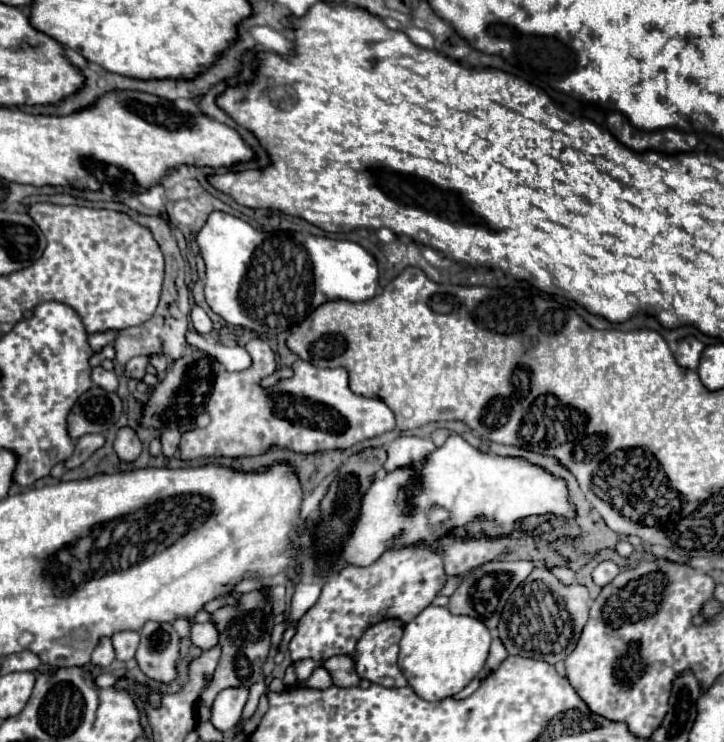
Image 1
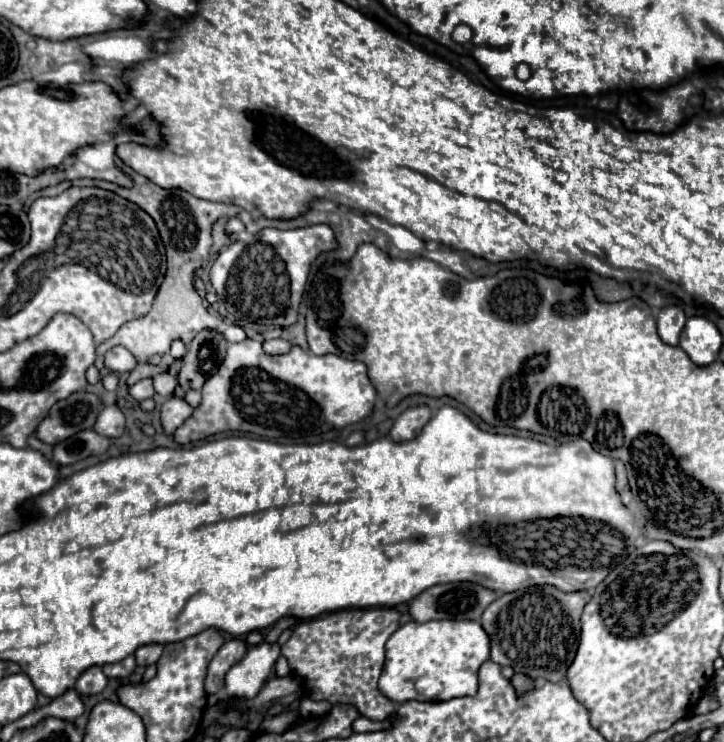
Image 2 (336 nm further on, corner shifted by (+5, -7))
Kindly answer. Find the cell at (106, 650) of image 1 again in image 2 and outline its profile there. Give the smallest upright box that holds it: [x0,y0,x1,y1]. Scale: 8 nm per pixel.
[75,666,107,694]

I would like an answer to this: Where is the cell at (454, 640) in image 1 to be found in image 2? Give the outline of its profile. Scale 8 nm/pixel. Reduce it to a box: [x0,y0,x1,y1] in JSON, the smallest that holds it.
[379,620,489,702]

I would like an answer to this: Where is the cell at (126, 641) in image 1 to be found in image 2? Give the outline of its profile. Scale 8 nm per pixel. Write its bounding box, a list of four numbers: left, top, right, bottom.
[103,656,135,678]

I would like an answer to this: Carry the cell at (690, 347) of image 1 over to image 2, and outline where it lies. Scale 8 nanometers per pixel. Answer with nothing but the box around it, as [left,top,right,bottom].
[657,306,685,346]

